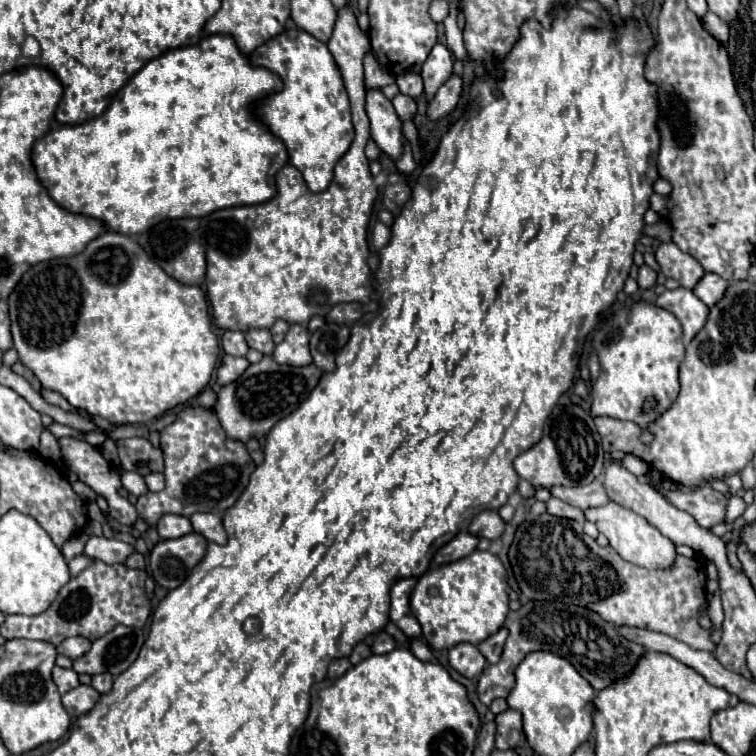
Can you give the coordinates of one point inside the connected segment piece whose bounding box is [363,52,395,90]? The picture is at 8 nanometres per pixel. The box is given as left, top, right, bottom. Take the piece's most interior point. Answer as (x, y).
(375, 77)

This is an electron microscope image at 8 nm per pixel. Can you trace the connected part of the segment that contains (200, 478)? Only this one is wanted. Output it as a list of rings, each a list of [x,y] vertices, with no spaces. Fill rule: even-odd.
[[[185,406],[181,412],[177,412],[175,422],[165,426],[159,436],[165,460],[165,488],[161,492],[147,492],[137,500],[137,514],[147,524],[155,526],[163,514],[223,514],[247,488],[255,462],[241,440],[231,440],[225,436],[213,408]]]

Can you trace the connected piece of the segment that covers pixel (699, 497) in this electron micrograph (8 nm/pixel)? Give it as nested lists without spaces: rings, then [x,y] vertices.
[[[703,486],[703,488],[691,490],[691,492],[677,490],[677,492],[665,492],[665,494],[673,506],[689,512],[705,528],[725,522],[729,498],[725,494],[713,490],[711,486]]]

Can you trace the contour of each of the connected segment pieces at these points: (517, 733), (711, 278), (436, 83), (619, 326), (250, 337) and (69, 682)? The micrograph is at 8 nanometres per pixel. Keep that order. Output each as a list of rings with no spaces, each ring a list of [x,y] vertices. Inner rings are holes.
[[[505,710],[497,718],[497,736],[495,736],[495,748],[509,750],[517,746],[525,746],[525,734],[521,730],[521,714],[517,710]]]
[[[705,274],[701,278],[701,282],[695,286],[695,296],[701,298],[709,308],[713,308],[713,304],[717,304],[717,300],[721,300],[721,292],[725,292],[725,288],[729,286],[727,280],[723,280],[717,274]]]
[[[435,44],[421,70],[421,76],[425,80],[427,102],[433,100],[439,86],[443,86],[451,74],[453,74],[453,56],[451,56],[449,48],[443,44]]]
[[[635,302],[615,310],[601,328],[593,334],[591,346],[599,356],[601,374],[591,386],[591,416],[611,416],[619,420],[631,420],[641,428],[639,440],[643,444],[653,442],[649,426],[675,402],[679,394],[679,364],[685,358],[685,346],[681,340],[679,320],[651,302]],[[645,398],[657,398],[657,408],[649,414],[641,412]]]
[[[261,328],[261,330],[249,330],[249,332],[245,334],[245,338],[247,338],[247,344],[249,344],[251,348],[259,350],[261,354],[265,354],[265,356],[271,356],[271,354],[273,354],[275,344],[273,344],[271,332],[269,332],[267,328]]]
[[[59,666],[53,668],[53,682],[57,684],[59,694],[65,694],[65,692],[69,692],[69,690],[73,690],[73,688],[79,686],[77,672],[65,670],[65,668],[59,668]]]

